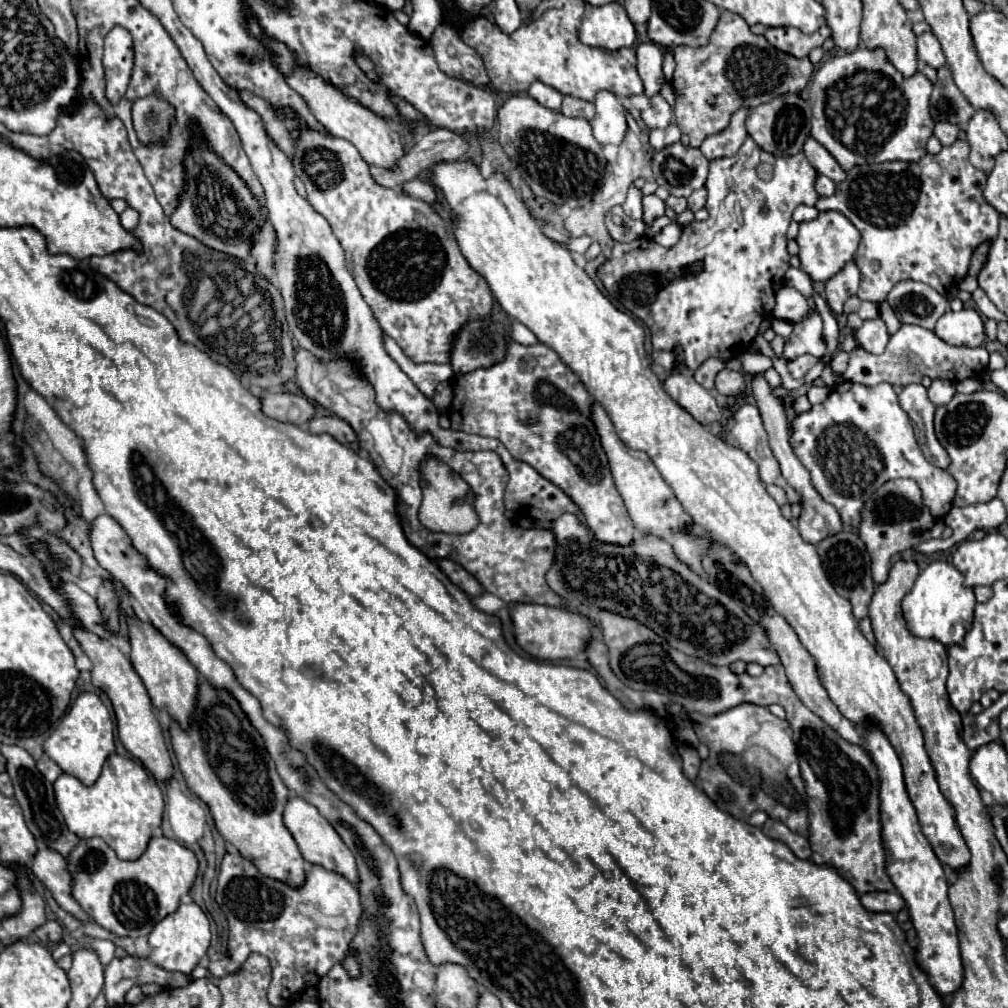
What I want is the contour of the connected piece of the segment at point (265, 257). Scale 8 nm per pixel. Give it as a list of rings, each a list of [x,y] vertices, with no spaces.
[[[266,223],[266,227],[256,237],[252,237],[251,255],[258,261],[258,269],[266,277],[270,277],[270,273],[272,273],[274,241],[276,241],[276,235],[274,235],[274,229],[270,223]]]

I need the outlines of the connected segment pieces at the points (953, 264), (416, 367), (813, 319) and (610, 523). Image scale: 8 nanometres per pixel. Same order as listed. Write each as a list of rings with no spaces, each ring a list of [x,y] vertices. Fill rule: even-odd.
[[[958,139],[950,147],[942,147],[938,155],[928,153],[916,163],[886,161],[878,165],[854,167],[848,171],[848,177],[836,185],[836,193],[832,197],[820,197],[816,201],[818,211],[836,209],[844,213],[862,233],[860,247],[854,255],[854,261],[862,273],[860,289],[856,293],[860,299],[882,303],[890,289],[904,279],[922,281],[936,289],[940,295],[946,295],[966,277],[972,251],[982,241],[996,237],[1000,213],[990,203],[986,203],[982,193],[988,175],[968,161],[968,153],[968,141]],[[930,163],[936,163],[940,167],[942,173],[938,177],[932,177],[926,169],[926,165]]]
[[[384,337],[384,343],[386,343],[386,351],[388,355],[400,365],[400,369],[414,381],[414,385],[426,395],[426,397],[432,397],[434,395],[434,389],[440,381],[446,381],[450,379],[454,373],[450,369],[450,365],[438,365],[438,363],[414,363],[404,351],[402,347],[390,339],[390,337]]]
[[[812,309],[802,323],[794,325],[794,331],[784,345],[784,357],[788,361],[804,353],[810,353],[816,357],[822,357],[826,353],[826,345],[822,341],[822,319],[816,309]]]
[[[512,343],[502,363],[456,375],[452,383],[454,401],[448,411],[452,429],[502,441],[514,459],[532,465],[572,497],[600,543],[626,547],[634,541],[632,519],[614,487],[606,453],[590,421],[592,397],[550,347]]]

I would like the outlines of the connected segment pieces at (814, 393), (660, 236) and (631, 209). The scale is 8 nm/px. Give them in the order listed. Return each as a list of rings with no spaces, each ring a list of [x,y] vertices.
[[[810,387],[808,389],[808,399],[810,399],[810,403],[812,405],[816,405],[816,403],[822,403],[826,397],[828,397],[828,393],[830,393],[830,389],[828,387]]]
[[[670,223],[660,233],[654,235],[654,241],[662,247],[672,247],[680,239],[680,233],[682,233],[682,227],[678,223]]]
[[[630,187],[628,189],[628,197],[626,197],[622,209],[632,219],[642,219],[642,191],[636,189],[636,187]]]

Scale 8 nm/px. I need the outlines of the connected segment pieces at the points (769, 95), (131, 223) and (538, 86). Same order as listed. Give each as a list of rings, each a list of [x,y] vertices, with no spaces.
[[[722,11],[720,21],[706,47],[676,47],[676,71],[672,79],[676,95],[676,123],[690,137],[690,147],[700,147],[708,135],[726,129],[730,115],[738,107],[758,107],[786,93],[800,93],[814,71],[808,57],[796,59],[774,49],[762,35],[754,35],[748,23],[730,11]]]
[[[128,207],[128,209],[120,215],[120,223],[122,223],[122,227],[124,227],[126,231],[132,231],[132,229],[136,227],[136,223],[138,223],[138,213]]]
[[[534,81],[534,83],[530,85],[530,89],[528,89],[528,95],[530,95],[532,99],[536,99],[540,105],[544,105],[544,107],[548,107],[548,109],[552,109],[552,111],[558,111],[558,109],[560,109],[562,93],[556,91],[554,87],[550,87],[550,85],[544,85],[544,83],[540,83],[540,81]]]

